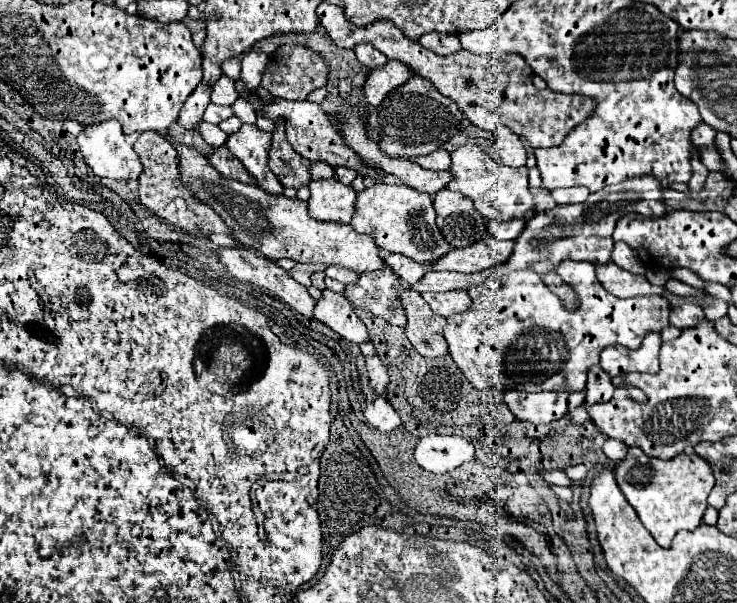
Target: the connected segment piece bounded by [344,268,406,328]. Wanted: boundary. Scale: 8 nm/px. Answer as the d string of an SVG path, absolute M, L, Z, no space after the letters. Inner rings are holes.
M390 268L362 272L358 284L348 284L344 296L352 306L358 306L374 316L384 318L388 324L406 326L406 314L402 312L402 304L394 292L394 288L402 286L398 276L392 274Z

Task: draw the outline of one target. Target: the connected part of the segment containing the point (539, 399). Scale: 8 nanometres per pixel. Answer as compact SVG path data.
M520 390L502 392L502 400L510 408L510 412L522 420L532 424L550 424L560 420L566 414L566 392L536 392L526 394Z

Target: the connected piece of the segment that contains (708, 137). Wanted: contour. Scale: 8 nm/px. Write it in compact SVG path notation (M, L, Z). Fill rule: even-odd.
M702 122L690 132L690 140L692 140L692 144L698 146L698 148L700 148L702 144L714 146L714 136L716 136L716 130L710 128L708 124L702 124Z

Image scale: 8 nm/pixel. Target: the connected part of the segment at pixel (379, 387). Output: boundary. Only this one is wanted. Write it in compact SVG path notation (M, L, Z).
M378 356L366 358L366 368L368 368L368 378L370 378L370 386L378 396L386 394L386 386L390 382L390 376L386 372L386 366L380 362Z

